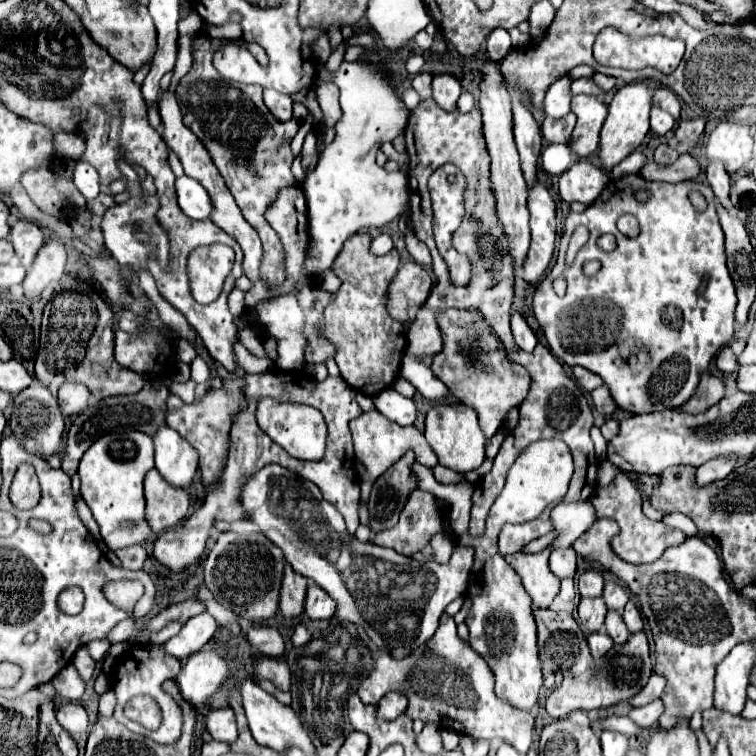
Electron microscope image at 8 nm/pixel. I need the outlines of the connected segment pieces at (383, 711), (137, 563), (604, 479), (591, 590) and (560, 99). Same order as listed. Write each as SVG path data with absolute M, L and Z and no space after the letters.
M389 691L381 701L379 701L379 717L383 719L395 719L407 709L407 697L401 691Z
M141 545L127 547L123 551L115 551L115 555L119 557L123 569L141 569L143 563L145 563L145 559L147 559L147 551Z
M603 461L603 463L599 465L599 471L597 471L597 485L599 485L599 487L609 487L619 473L621 473L621 471L619 471L613 463Z
M589 569L579 575L577 587L579 587L581 597L599 597L603 593L603 575Z
M567 77L555 81L547 89L545 93L545 101L543 101L543 113L545 117L553 117L559 119L563 115L569 113L569 103L571 103L571 89L569 89L569 81L565 81Z

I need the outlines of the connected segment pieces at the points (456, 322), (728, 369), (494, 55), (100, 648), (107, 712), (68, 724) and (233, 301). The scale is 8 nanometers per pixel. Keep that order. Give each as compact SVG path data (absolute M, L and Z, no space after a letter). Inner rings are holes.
M445 311L439 317L443 329L445 347L433 359L433 373L447 385L447 389L465 405L471 405L479 413L479 423L487 439L491 439L503 425L511 407L517 407L529 391L529 373L525 367L511 363L495 333L481 321L477 323L467 311Z
M723 347L717 355L717 367L723 373L733 373L737 369L737 357L733 355L733 351L729 347Z
M505 29L491 31L491 35L487 37L485 47L487 47L487 59L495 61L495 63L501 63L507 57L507 53L513 49L511 37Z
M103 639L103 641L91 641L91 643L87 645L87 649L89 649L89 653L91 653L91 657L93 657L95 661L101 661L109 647L111 647L111 643L105 641L105 639Z
M108 690L99 698L99 716L111 716L116 705L116 698L112 690Z
M67 701L57 709L57 721L61 723L61 727L71 735L71 737L79 737L87 731L89 721L87 721L87 711L83 709L83 705Z
M233 289L231 295L229 295L229 309L235 317L243 315L243 309L245 309L245 291L241 289Z

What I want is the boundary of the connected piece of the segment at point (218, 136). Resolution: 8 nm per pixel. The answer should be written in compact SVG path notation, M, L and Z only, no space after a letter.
M201 37L193 41L193 69L179 81L175 97L183 113L183 123L207 147L243 217L261 237L264 251L261 279L270 286L277 286L286 279L284 253L277 233L265 219L265 211L275 203L281 189L301 189L301 183L291 173L295 155L289 147L299 131L299 121L291 119L279 123L279 119L275 119L265 107L259 85L231 85L231 81L225 81L213 67L213 55L219 47L221 41L215 39Z

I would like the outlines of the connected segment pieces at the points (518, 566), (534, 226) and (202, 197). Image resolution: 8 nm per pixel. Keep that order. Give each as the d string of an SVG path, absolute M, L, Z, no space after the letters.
M543 549L539 553L517 551L513 555L505 555L505 559L521 577L523 587L531 595L533 603L539 607L549 607L553 597L559 593L559 579L549 571L547 565L549 549Z
M537 181L529 187L527 207L531 213L531 249L523 266L523 278L527 283L537 283L555 249L556 204L545 185Z
M179 177L175 187L177 187L179 207L187 217L197 219L197 221L209 219L209 215L213 211L213 203L203 185L199 185L191 177Z

